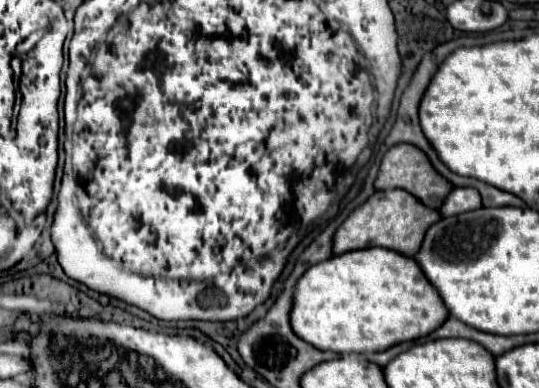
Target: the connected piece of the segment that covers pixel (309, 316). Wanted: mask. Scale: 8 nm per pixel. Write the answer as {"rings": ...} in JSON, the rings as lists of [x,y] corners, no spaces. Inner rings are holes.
{"rings":[[[382,247],[358,249],[342,255],[334,255],[306,269],[306,273],[296,281],[290,309],[292,331],[322,351],[334,353],[374,353],[384,351],[396,343],[412,341],[432,333],[446,319],[446,309],[438,301],[434,287],[422,277],[414,259],[406,259],[400,253]]]}

